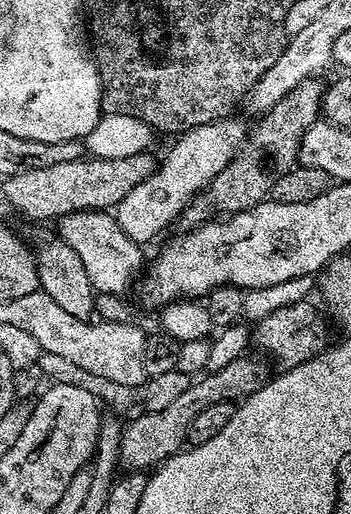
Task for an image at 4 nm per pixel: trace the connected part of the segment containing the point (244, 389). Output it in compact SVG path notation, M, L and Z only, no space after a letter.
M245 355L234 359L234 363L222 367L217 373L205 372L197 376L190 387L179 399L173 399L163 411L150 411L140 418L124 425L124 434L120 444L120 463L128 471L152 471L164 464L168 458L185 448L188 441L190 423L194 423L194 415L199 415L205 407L214 403L227 401L239 403L244 398L254 395L270 379L269 362L263 356Z

